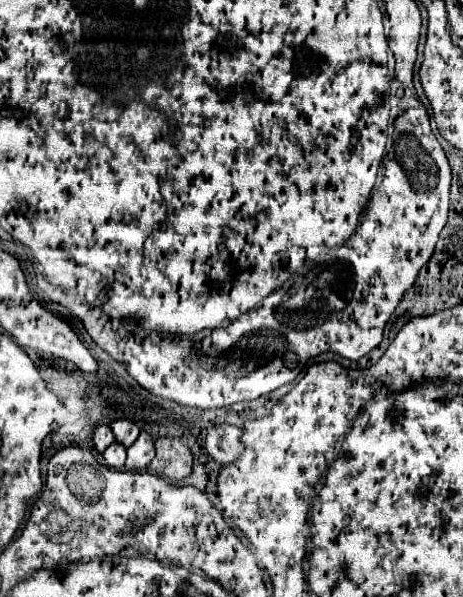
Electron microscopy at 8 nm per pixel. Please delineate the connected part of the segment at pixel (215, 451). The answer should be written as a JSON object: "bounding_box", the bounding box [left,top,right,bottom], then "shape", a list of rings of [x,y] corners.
{"bounding_box":[206,425,244,465],"shape":[[[218,425],[206,435],[206,451],[218,465],[230,465],[240,457],[244,445],[240,441],[240,427],[236,425]]]}

